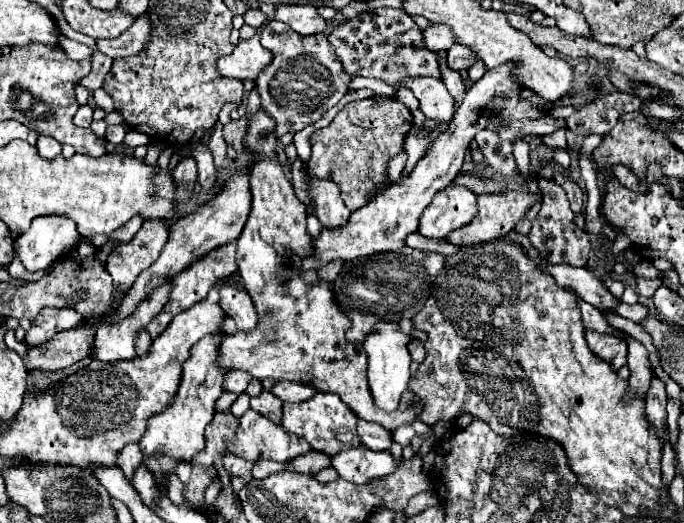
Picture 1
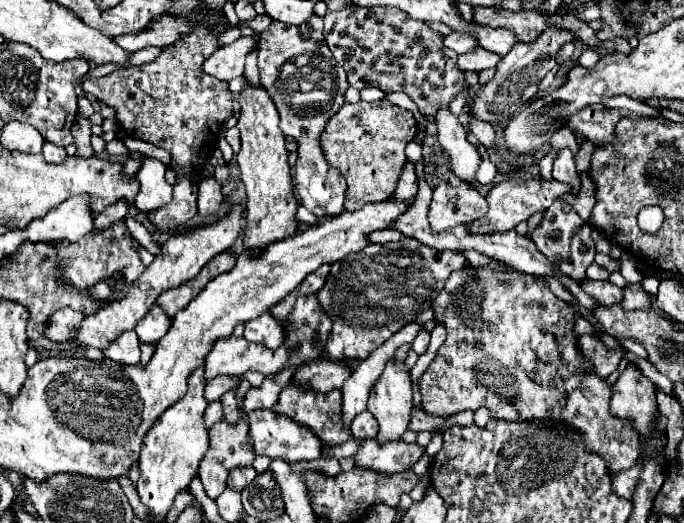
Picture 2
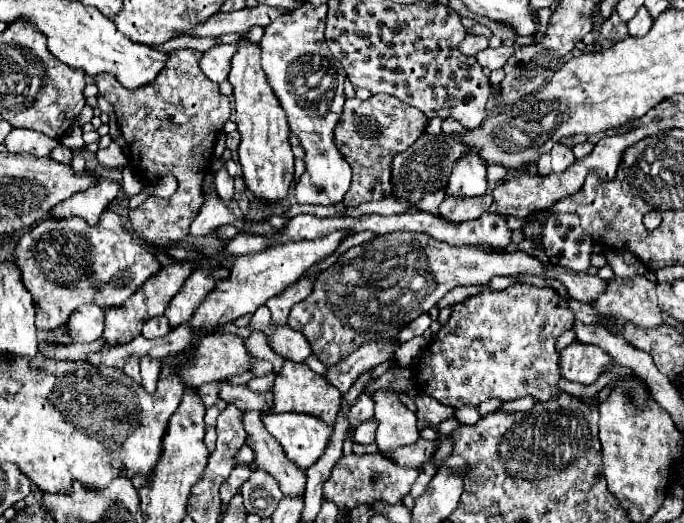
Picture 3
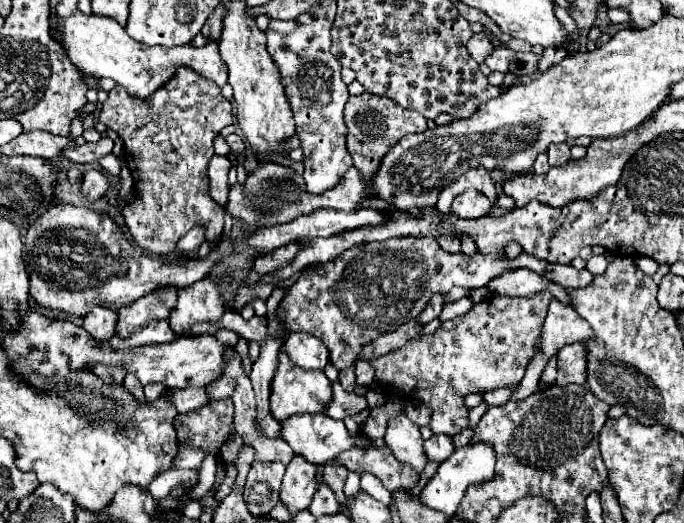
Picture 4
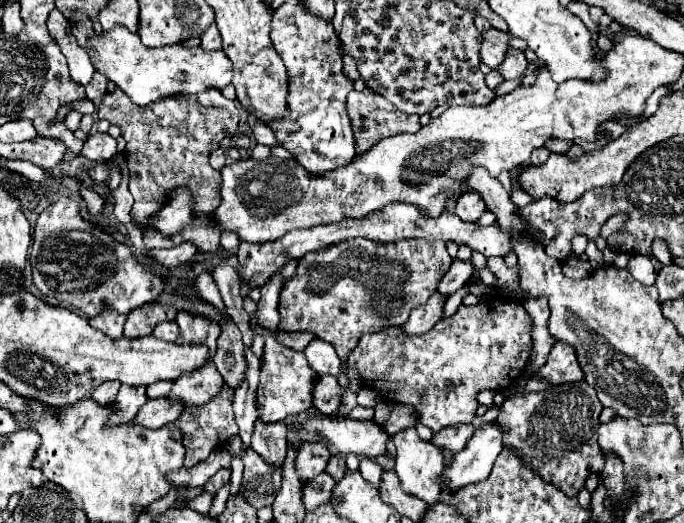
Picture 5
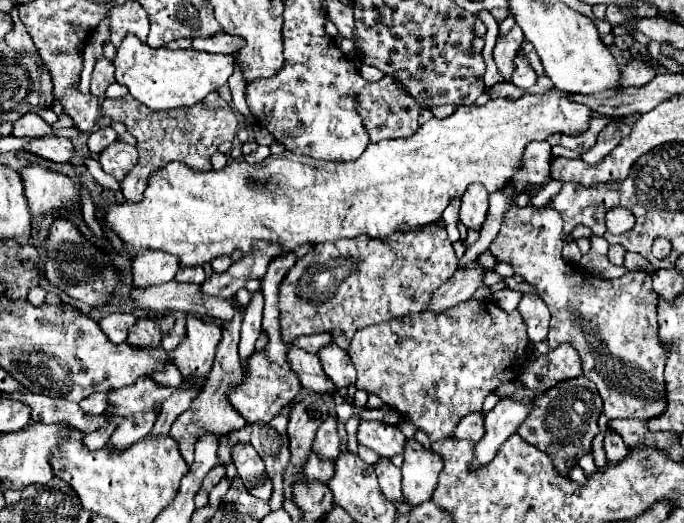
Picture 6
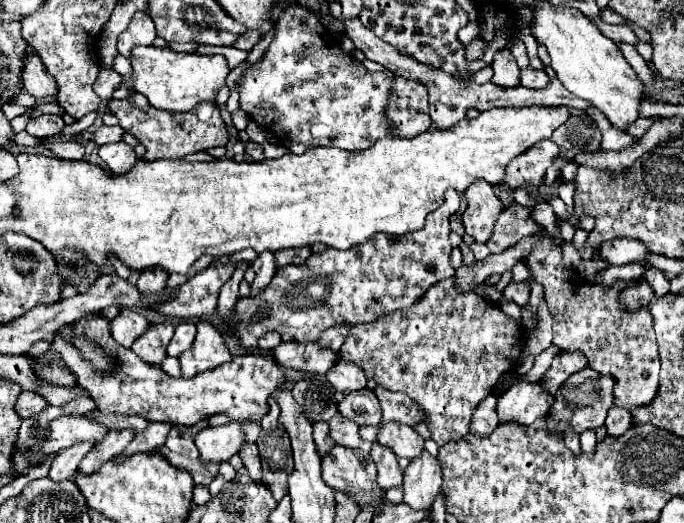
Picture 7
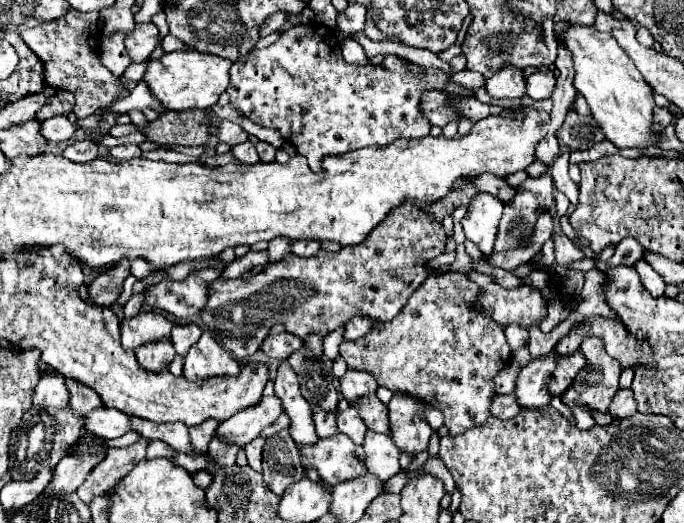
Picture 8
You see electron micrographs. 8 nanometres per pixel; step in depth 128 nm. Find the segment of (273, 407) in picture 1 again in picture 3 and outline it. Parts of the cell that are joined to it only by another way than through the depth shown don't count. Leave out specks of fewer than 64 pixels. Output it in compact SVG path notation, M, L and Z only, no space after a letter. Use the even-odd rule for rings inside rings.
M253 332L249 338L245 339L246 349L259 360L268 360L274 364L274 374L280 374L284 358L277 355L268 345L266 336L262 332ZM222 382L220 398L224 398L228 404L238 406L242 412L246 410L260 410L264 412L264 404L272 406L272 388L260 396L260 392L252 392L246 386L230 386L228 382Z

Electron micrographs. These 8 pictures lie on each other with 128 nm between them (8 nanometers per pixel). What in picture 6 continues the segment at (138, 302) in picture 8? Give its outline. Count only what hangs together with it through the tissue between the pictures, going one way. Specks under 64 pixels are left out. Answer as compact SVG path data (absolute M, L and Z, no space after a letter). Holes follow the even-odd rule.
M138 252L134 258L134 282L136 286L152 286L174 280L180 260L164 252Z

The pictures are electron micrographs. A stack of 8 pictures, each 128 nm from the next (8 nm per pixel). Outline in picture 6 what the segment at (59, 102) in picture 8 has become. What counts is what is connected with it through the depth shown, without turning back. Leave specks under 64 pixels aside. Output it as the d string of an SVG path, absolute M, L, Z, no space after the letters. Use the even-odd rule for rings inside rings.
M12 8L10 16L12 16L12 22L14 22L14 28L12 28L12 32L8 34L8 38L6 38L8 46L12 46L12 48L18 50L18 52L28 52L28 50L30 50L30 52L36 52L36 46L34 46L32 38L28 36L24 24L20 24L20 20L18 20L18 16L16 16L16 8Z

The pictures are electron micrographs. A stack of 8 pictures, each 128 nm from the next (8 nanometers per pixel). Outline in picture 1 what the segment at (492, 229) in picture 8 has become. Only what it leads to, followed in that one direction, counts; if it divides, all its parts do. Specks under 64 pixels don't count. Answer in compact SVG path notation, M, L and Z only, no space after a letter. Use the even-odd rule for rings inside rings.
M450 184L440 190L432 204L420 216L418 232L426 238L446 238L452 230L468 224L476 216L476 196L464 188Z

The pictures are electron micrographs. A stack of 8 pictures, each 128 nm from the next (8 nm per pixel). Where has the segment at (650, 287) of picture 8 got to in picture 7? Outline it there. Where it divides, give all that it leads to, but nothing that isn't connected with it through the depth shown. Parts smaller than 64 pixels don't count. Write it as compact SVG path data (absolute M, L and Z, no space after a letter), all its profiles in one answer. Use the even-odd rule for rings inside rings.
M648 268L646 272L644 272L644 280L648 280L648 284L654 288L654 294L656 296L666 296L668 294L668 278L664 276L664 272L662 270L658 270L658 268Z

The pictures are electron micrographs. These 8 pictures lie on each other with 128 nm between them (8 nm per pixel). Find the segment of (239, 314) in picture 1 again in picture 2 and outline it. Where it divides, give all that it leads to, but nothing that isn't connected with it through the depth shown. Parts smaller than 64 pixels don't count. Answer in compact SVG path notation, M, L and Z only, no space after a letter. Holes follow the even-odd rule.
M264 312L264 316L256 316L256 320L244 324L244 338L268 348L278 348L284 342L284 328L270 312Z

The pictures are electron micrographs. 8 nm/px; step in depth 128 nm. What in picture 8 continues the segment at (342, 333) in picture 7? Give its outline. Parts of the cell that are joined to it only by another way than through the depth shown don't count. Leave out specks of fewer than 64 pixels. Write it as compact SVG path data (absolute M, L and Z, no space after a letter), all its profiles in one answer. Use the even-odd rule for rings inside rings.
M356 316L352 320L348 320L344 324L344 340L356 340L360 336L364 336L368 332L368 328L372 328L372 320L364 318L364 316Z

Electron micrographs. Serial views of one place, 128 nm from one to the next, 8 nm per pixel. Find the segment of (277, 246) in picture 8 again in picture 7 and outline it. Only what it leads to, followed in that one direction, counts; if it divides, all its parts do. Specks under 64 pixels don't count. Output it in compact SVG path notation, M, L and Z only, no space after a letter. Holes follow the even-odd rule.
M262 252L256 262L252 264L252 268L256 270L256 280L252 282L252 292L250 296L256 296L256 292L260 292L260 288L266 288L276 272L276 264L274 264L274 254L272 252Z

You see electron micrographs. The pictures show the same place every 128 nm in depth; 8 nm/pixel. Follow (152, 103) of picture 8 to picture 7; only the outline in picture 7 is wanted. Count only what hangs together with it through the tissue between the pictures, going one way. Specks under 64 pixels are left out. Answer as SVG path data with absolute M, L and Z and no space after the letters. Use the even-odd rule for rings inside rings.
M96 111L91 112L81 119L76 120L73 124L66 125L63 131L57 135L54 135L54 137L71 136L82 133L86 128L93 124L93 120L96 118L96 114Z

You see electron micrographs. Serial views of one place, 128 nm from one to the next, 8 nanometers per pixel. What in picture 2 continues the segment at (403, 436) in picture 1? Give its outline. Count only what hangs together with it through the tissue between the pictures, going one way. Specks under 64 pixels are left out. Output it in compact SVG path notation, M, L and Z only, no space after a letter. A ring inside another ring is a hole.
M418 410L418 412L414 412L412 414L412 420L410 420L410 430L412 432L422 432L422 430L434 430L434 428L438 428L440 424L444 424L446 422L447 417L435 417L435 416L426 416L422 410Z

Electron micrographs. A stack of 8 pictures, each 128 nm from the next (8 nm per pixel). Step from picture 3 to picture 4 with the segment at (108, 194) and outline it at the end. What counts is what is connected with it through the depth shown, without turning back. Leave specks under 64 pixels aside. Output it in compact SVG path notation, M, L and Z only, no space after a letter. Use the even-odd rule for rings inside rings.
M88 170L84 174L80 192L88 198L88 202L94 202L94 200L102 198L108 188L110 188L110 180L108 180L108 176L104 172L100 172L100 170Z

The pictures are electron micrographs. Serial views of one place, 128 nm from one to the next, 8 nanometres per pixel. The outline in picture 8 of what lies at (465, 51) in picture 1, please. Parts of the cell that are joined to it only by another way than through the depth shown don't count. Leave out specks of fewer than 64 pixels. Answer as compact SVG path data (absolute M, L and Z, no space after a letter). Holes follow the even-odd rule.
M552 70L548 72L534 72L526 78L526 94L534 100L544 100L552 96L552 90L556 86L556 78Z

